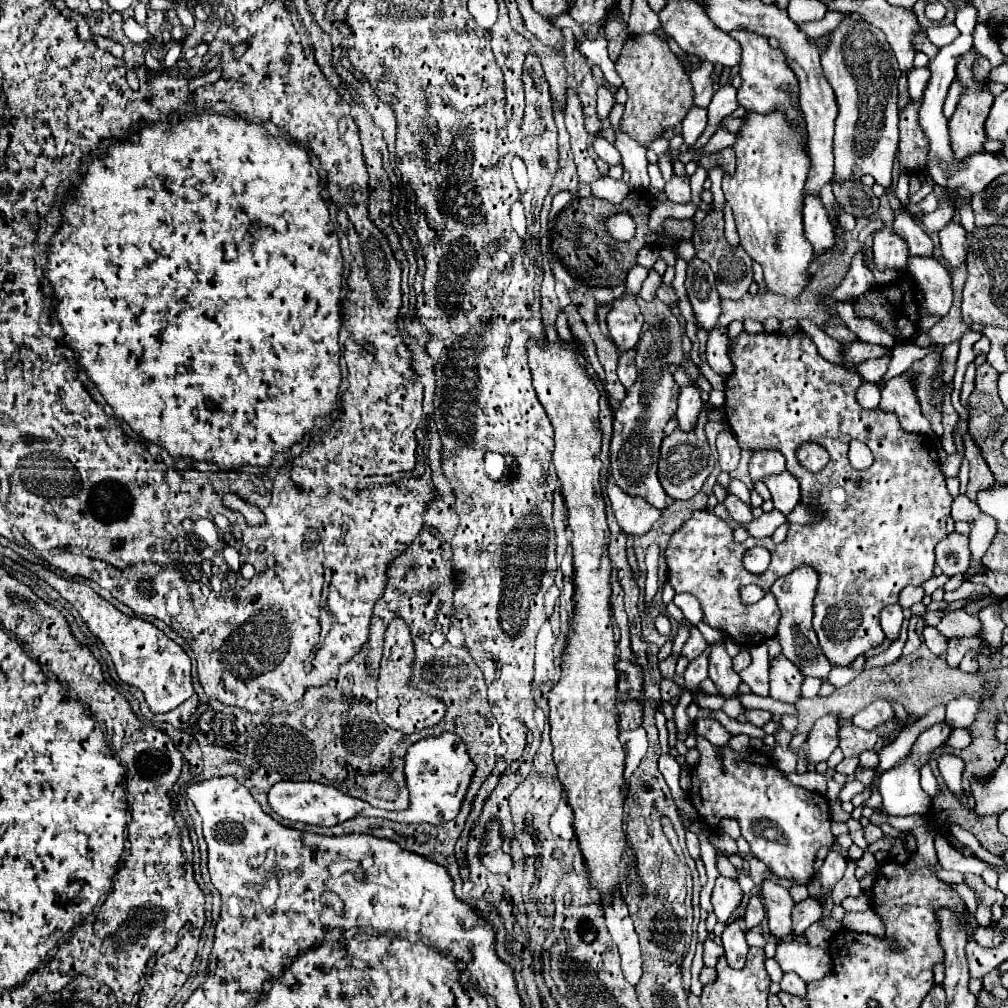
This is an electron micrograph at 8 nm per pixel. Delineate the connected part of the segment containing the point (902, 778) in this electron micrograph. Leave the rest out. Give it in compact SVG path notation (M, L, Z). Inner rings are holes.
M941 722L941 724L935 724L931 726L929 730L925 730L917 742L913 744L911 752L907 754L907 758L903 762L899 762L897 766L885 770L877 780L875 780L875 786L877 786L877 792L881 794L883 798L883 804L879 806L879 810L883 814L889 814L889 816L909 816L909 814L927 814L929 808L931 808L931 798L921 790L919 786L919 772L923 766L929 764L931 760L931 752L935 752L937 748L945 746L949 734L951 734L951 726Z

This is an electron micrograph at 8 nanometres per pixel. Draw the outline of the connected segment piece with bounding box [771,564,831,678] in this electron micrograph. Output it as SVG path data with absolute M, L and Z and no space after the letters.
M797 566L793 572L789 572L787 576L779 578L771 592L777 598L779 610L781 610L781 620L779 620L779 628L777 628L777 638L779 644L783 646L783 654L801 668L803 676L817 676L817 678L825 678L831 670L829 660L825 660L825 654L821 652L821 646L817 642L817 636L813 632L811 620L813 620L813 600L817 594L817 584L819 584L819 574L811 568L811 566Z

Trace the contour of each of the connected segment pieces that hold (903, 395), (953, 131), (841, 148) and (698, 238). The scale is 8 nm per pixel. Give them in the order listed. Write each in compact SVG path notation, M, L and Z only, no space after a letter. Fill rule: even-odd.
M901 374L897 378L891 378L883 386L879 408L883 412L893 412L899 418L899 424L905 432L929 434L929 436L933 434L927 418L921 414L909 374Z
M967 52L965 58L959 60L957 64L957 78L963 82L963 86L967 88L967 92L961 96L957 110L953 112L951 120L949 120L949 136L951 136L951 150L955 154L955 158L959 162L963 162L965 158L973 156L973 154L981 154L985 152L983 144L987 142L987 132L985 132L985 120L989 116L989 108L993 104L993 96L985 90L981 90L979 82L973 82L973 74L971 74L971 66L975 62L975 52Z
M845 20L831 34L831 44L821 56L823 74L829 80L839 114L835 120L835 176L833 184L859 180L865 174L883 178L883 186L891 184L891 168L899 144L899 116L897 116L897 84L901 70L895 54L879 28L865 24L865 20Z
M713 210L711 214L705 216L705 220L695 224L693 244L695 244L697 258L705 260L711 266L711 270L715 272L719 296L721 298L729 298L729 300L741 300L749 292L749 286L753 282L753 272L751 272L753 260L747 256L747 252L741 246L739 248L731 248L727 244L725 236L723 236L723 212Z

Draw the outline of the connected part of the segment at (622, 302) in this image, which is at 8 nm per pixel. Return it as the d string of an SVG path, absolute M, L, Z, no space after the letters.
M621 296L613 302L611 312L607 314L607 326L619 352L637 346L643 330L643 314L633 296Z

